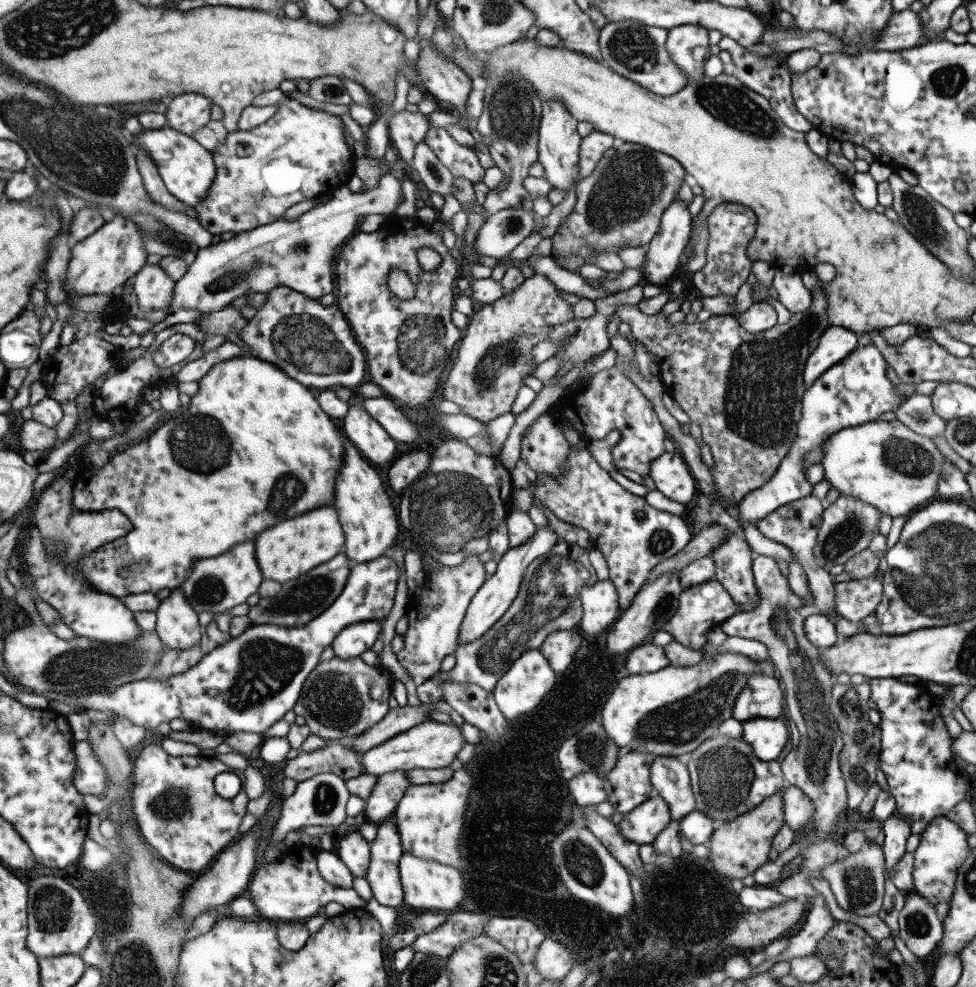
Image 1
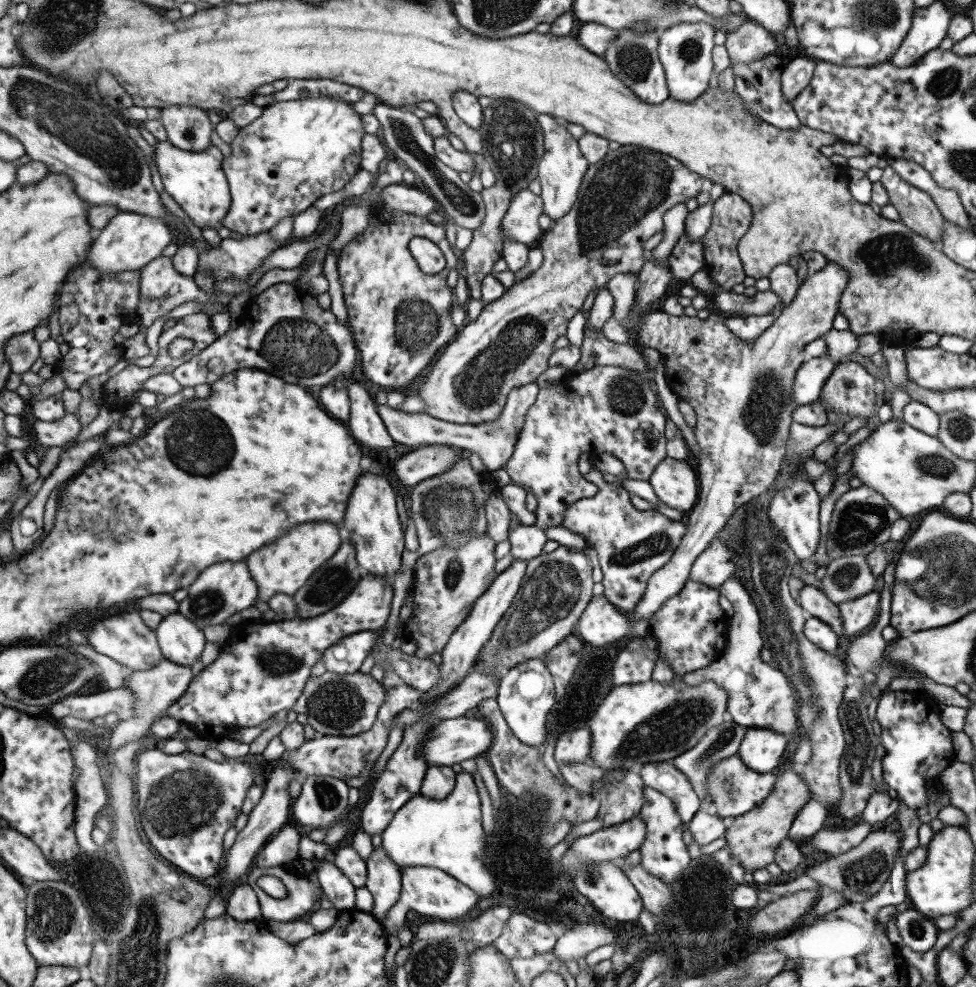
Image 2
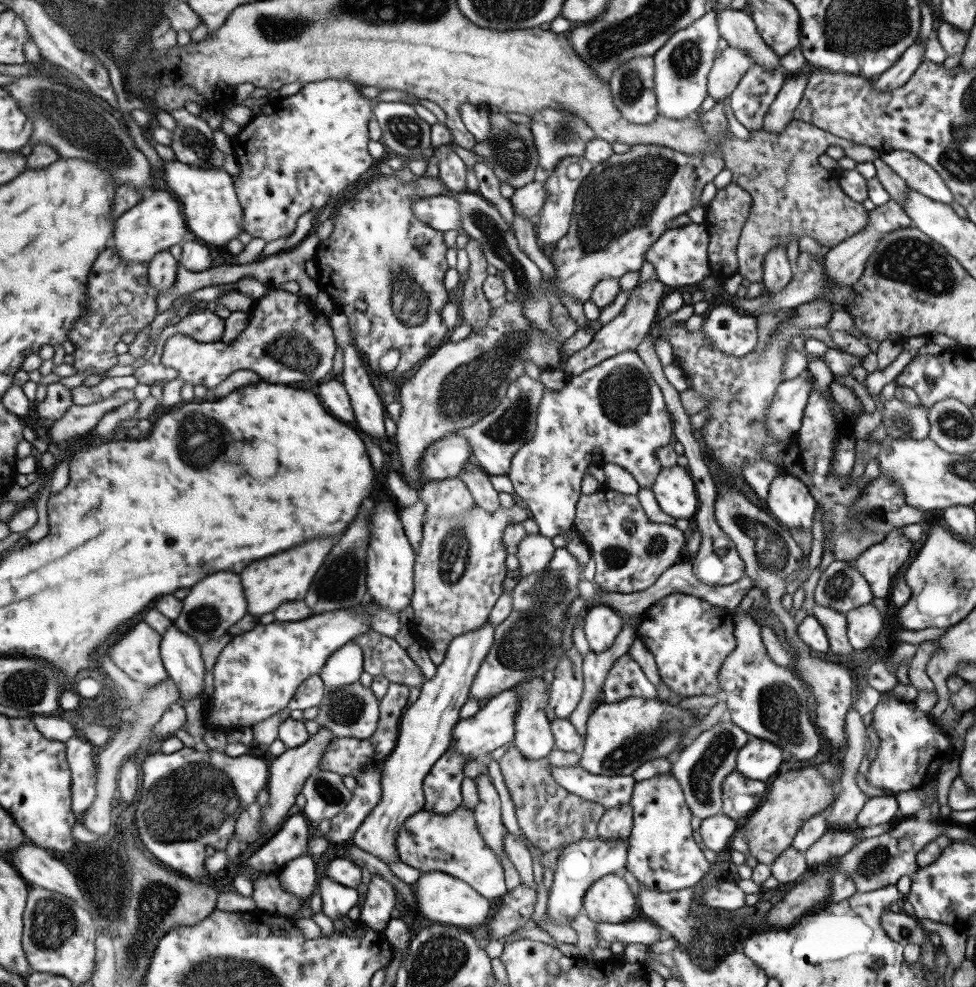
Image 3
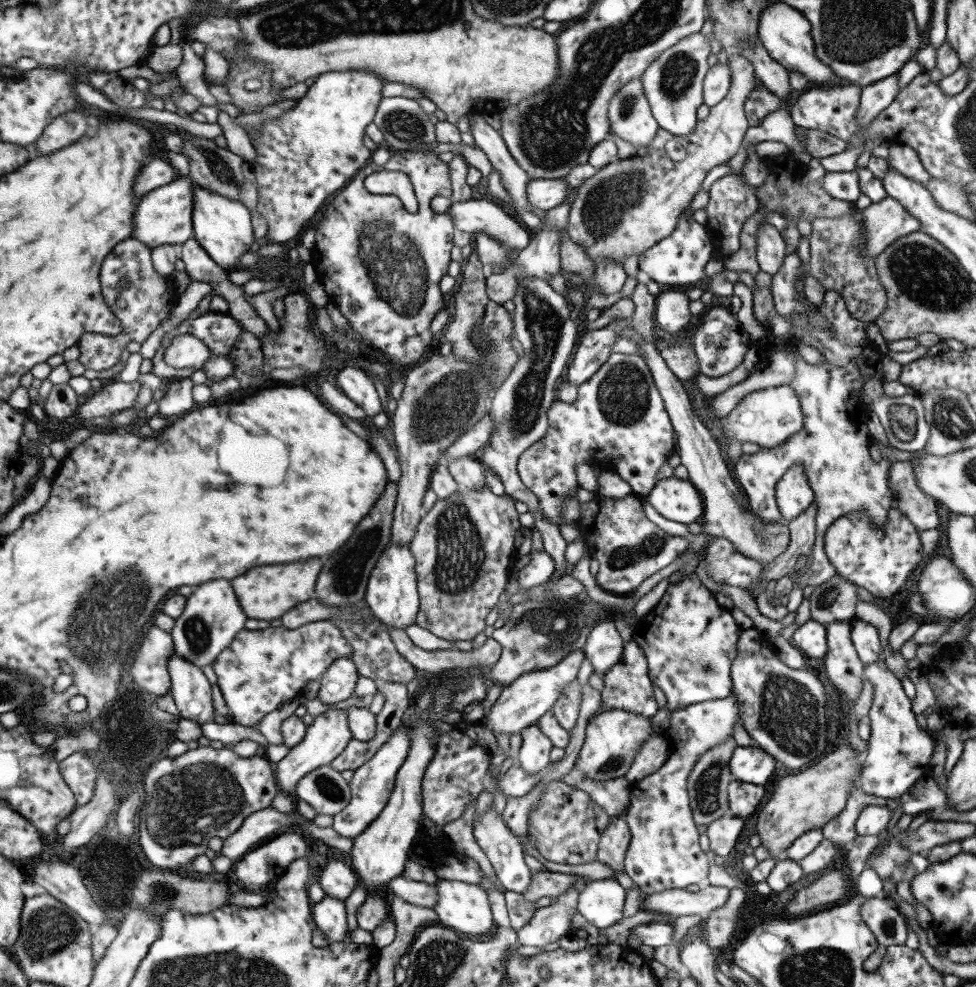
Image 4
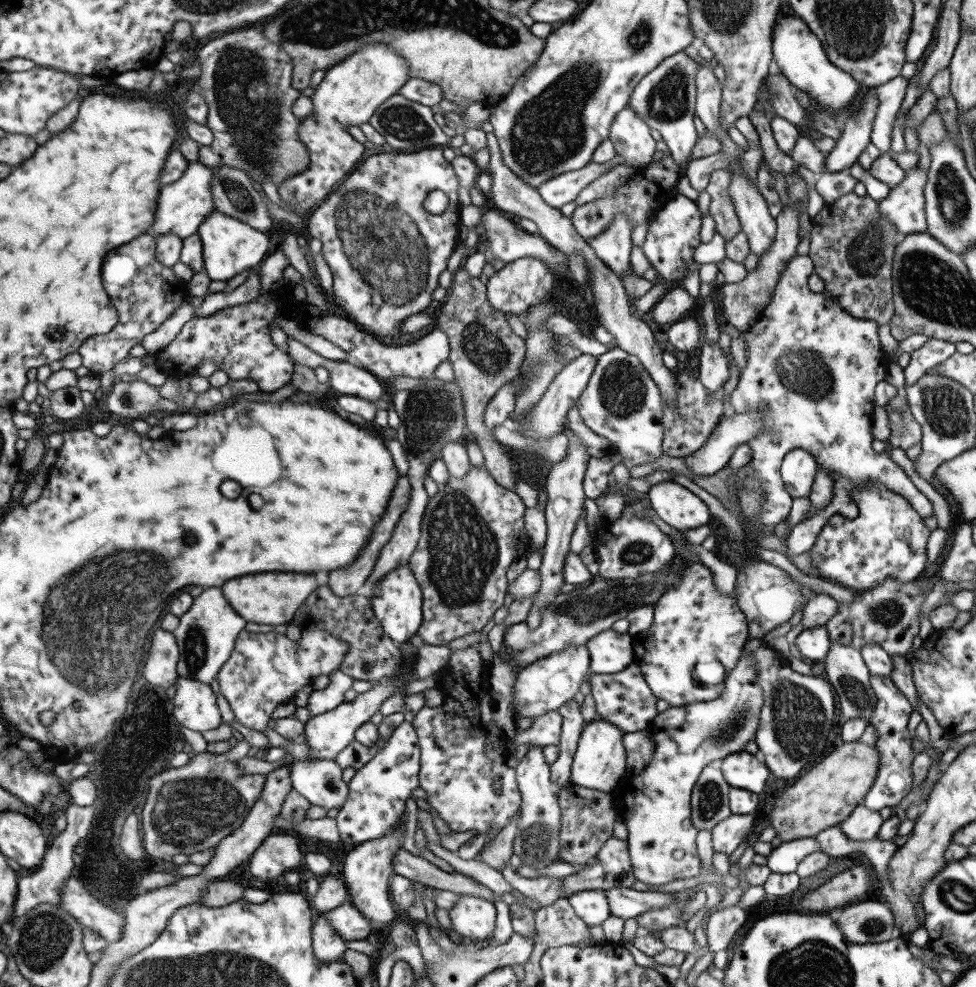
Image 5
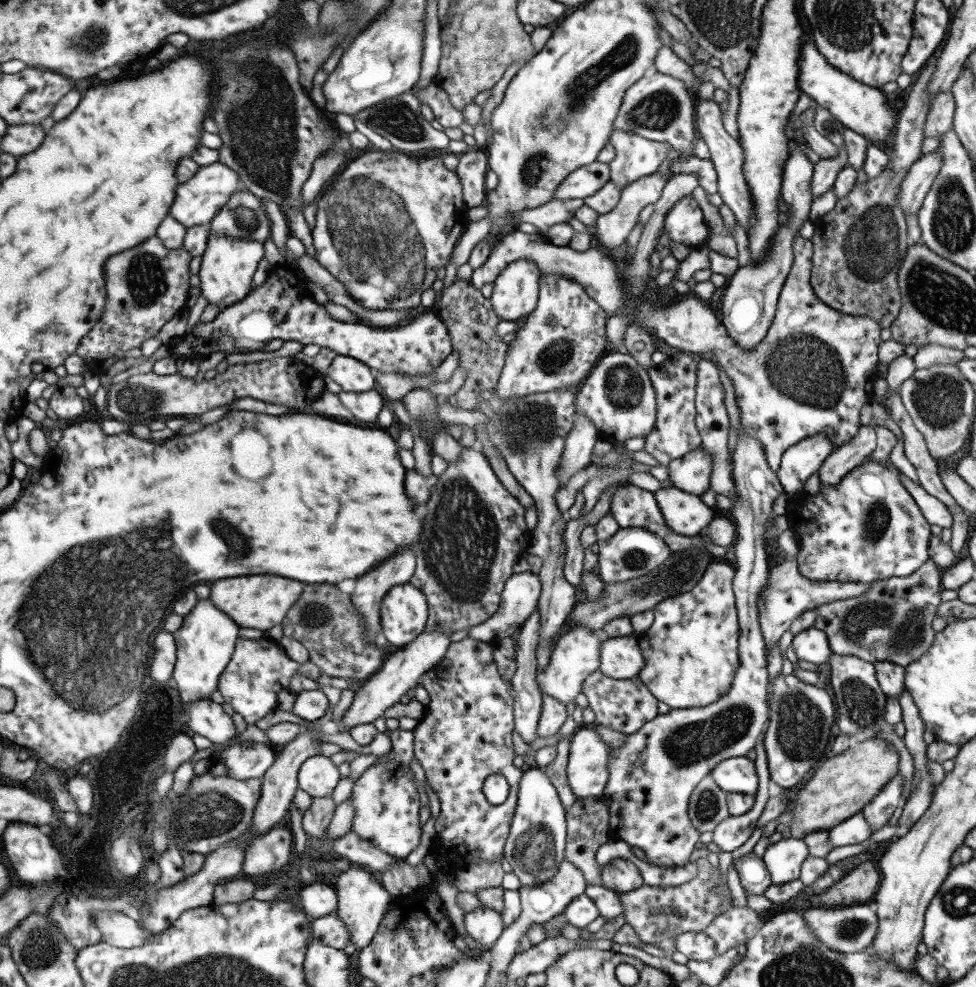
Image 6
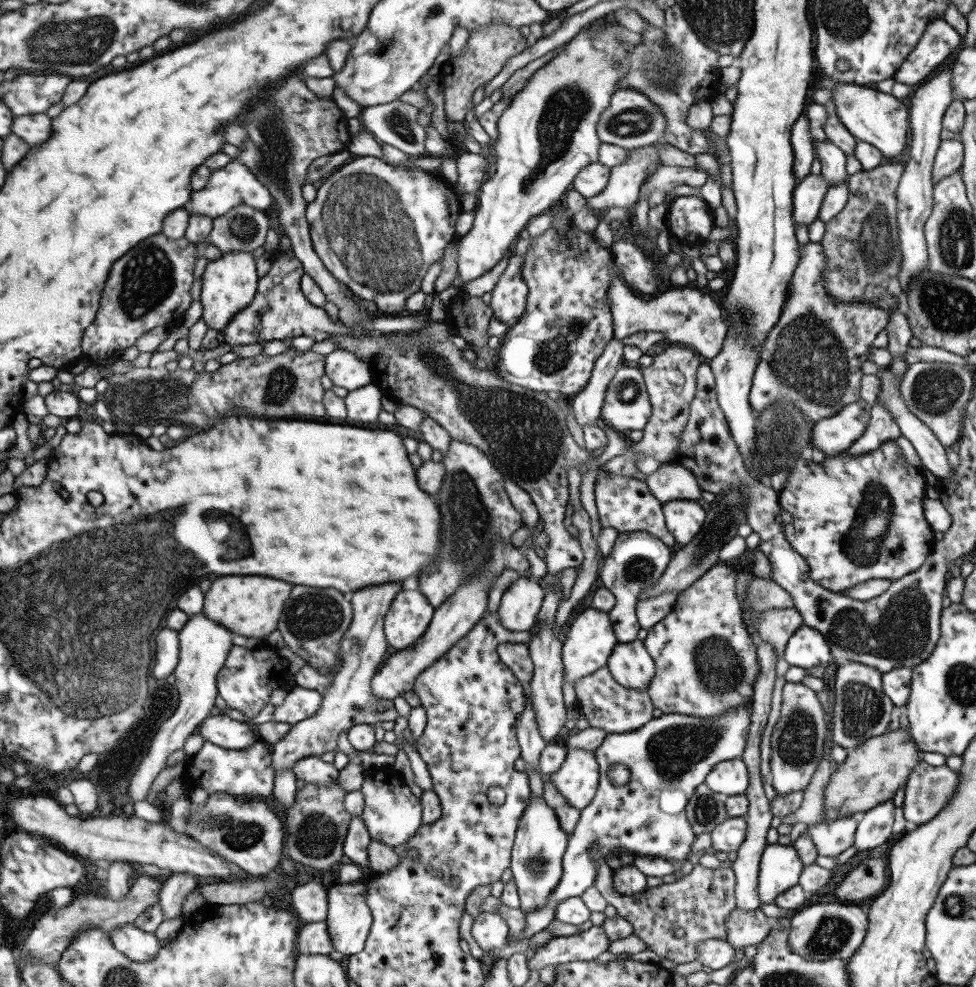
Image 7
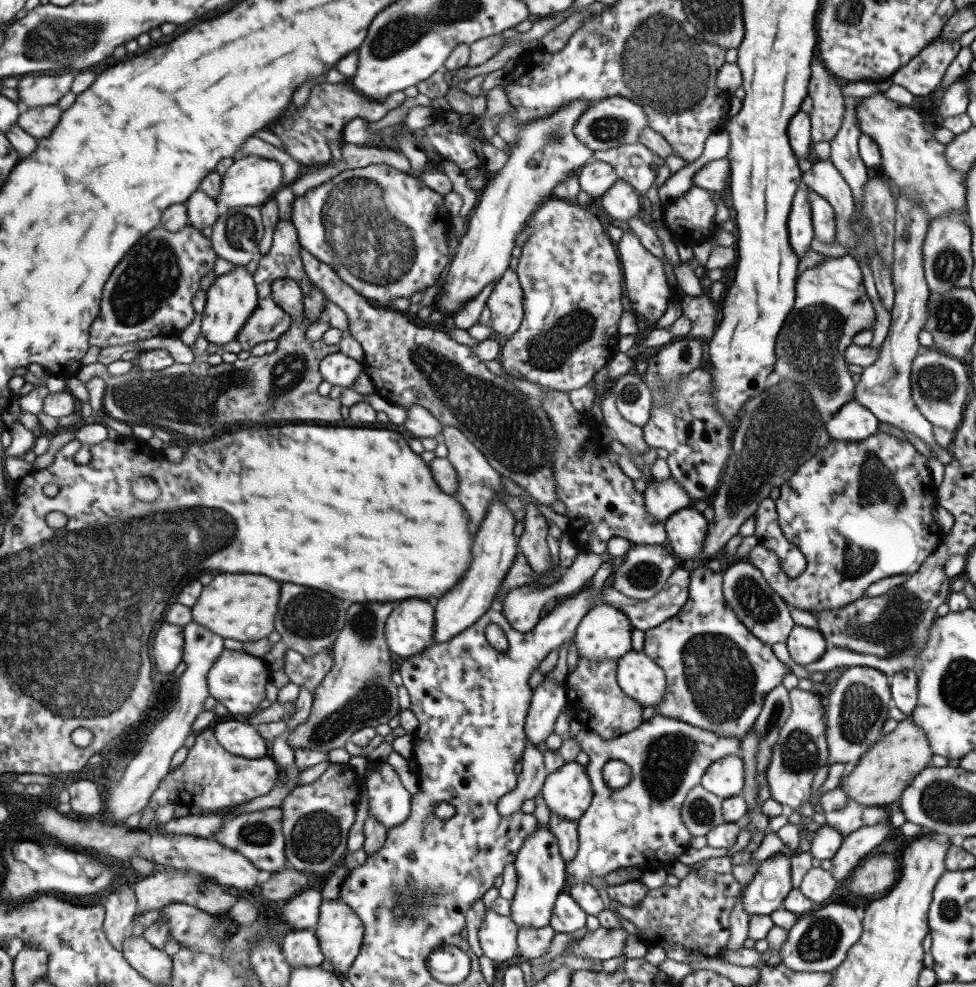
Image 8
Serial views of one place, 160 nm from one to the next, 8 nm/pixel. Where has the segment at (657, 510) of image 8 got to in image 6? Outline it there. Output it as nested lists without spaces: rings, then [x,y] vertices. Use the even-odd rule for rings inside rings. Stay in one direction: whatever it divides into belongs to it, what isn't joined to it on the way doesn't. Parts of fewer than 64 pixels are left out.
[[[701,447],[670,460],[666,466],[669,484],[665,482],[663,486],[675,487],[698,497],[709,488],[712,456]]]

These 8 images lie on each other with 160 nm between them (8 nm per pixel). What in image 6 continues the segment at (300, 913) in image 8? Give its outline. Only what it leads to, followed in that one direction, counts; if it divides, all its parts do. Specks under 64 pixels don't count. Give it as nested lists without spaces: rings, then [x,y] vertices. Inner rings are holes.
[[[318,879],[307,884],[301,892],[299,892],[299,900],[301,902],[301,910],[310,919],[316,919],[330,912],[334,912],[337,906],[337,897],[335,889],[332,886],[324,884]]]

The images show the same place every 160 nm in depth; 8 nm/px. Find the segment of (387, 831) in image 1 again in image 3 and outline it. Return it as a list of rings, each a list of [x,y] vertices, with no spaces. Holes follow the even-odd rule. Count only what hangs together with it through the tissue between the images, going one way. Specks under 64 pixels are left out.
[[[371,875],[367,889],[360,898],[357,923],[360,928],[372,928],[383,932],[395,906],[395,889],[391,883],[377,875]]]

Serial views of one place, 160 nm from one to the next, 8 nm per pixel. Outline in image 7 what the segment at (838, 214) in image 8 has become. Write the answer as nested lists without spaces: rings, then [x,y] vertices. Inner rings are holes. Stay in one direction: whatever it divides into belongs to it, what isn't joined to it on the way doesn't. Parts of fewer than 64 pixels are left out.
[[[814,140],[813,148],[816,152],[816,158],[820,162],[820,173],[825,177],[828,188],[847,179],[846,158],[840,148],[835,147],[827,140],[825,142]]]

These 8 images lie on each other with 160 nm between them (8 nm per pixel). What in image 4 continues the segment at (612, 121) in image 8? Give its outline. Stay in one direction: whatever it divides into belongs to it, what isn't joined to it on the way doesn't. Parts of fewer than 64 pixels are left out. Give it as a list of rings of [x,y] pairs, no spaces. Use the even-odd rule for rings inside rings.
[[[697,31],[666,48],[645,68],[640,77],[641,88],[658,129],[669,132],[671,136],[687,136],[693,132],[697,122],[696,110],[703,104],[701,84],[709,69],[708,56],[709,39]]]

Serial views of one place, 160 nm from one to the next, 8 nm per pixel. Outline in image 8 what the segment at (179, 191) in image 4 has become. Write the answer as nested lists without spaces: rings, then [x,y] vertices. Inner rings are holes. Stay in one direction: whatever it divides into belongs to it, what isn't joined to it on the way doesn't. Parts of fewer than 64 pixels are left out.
[[[244,156],[233,160],[220,177],[221,190],[219,190],[219,193],[221,194],[214,199],[220,210],[234,207],[258,207],[273,197],[275,188],[281,182],[281,167],[279,163],[271,159]]]

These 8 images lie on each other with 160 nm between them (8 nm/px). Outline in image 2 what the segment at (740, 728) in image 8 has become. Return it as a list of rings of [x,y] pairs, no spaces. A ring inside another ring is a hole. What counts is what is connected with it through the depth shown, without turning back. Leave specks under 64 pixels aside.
[[[687,581],[681,591],[663,603],[644,624],[657,642],[657,656],[669,662],[675,678],[704,669],[726,646],[729,618],[721,614],[718,596],[718,590],[699,582]]]

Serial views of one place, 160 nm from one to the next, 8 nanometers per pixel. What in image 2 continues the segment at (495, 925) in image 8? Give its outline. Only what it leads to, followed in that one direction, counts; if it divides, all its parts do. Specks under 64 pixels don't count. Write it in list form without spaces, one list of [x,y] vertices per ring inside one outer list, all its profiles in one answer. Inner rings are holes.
[[[404,866],[400,870],[399,898],[391,908],[387,909],[381,925],[386,933],[397,931],[404,924],[407,910],[413,910],[427,918],[439,918],[441,921],[453,920],[453,918],[465,916],[475,902],[477,902],[475,892],[446,872],[430,866]]]

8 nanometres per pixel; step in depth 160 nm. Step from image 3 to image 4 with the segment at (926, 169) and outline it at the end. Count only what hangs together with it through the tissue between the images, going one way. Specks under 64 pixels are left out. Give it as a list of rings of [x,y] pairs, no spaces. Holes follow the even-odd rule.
[[[889,145],[887,149],[886,163],[888,166],[894,168],[905,178],[910,178],[919,184],[925,185],[928,183],[931,176],[924,169],[912,148],[904,145]]]

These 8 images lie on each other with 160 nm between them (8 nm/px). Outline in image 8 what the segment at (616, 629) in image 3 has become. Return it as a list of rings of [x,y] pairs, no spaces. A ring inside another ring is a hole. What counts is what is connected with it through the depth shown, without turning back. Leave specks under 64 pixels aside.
[[[634,649],[616,659],[616,668],[615,677],[621,692],[639,703],[642,708],[646,706],[656,708],[656,704],[661,700],[665,690],[667,690],[665,675],[663,675],[661,668],[643,651],[635,651]]]

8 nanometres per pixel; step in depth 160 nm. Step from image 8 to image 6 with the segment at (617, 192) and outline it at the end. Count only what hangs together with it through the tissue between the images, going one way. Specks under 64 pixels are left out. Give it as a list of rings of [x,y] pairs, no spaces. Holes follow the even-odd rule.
[[[615,130],[608,138],[614,157],[608,162],[610,180],[620,189],[634,180],[649,176],[672,148],[665,143],[651,141],[631,132]]]

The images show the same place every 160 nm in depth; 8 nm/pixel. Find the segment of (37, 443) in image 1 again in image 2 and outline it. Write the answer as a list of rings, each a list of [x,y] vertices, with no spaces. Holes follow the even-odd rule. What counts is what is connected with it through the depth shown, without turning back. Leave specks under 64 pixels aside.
[[[77,412],[67,413],[62,419],[56,421],[44,421],[36,419],[34,432],[41,445],[60,446],[62,448],[73,445],[75,438],[79,436],[79,417]]]

